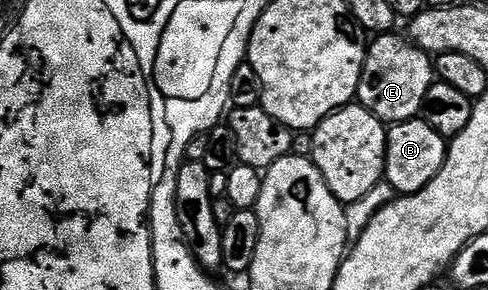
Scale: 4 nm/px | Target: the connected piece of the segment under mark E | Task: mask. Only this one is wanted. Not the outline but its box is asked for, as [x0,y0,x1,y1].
[357,33,435,125]

